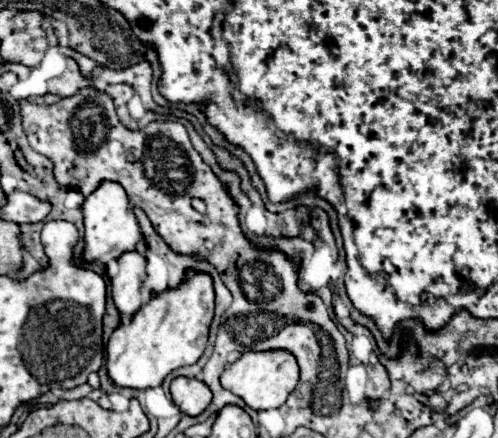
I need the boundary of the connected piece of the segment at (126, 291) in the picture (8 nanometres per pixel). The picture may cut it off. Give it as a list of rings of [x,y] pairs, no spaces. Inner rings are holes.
[[[138,250],[124,252],[118,258],[118,276],[112,278],[112,296],[114,304],[126,318],[144,304],[150,296],[146,258]]]

